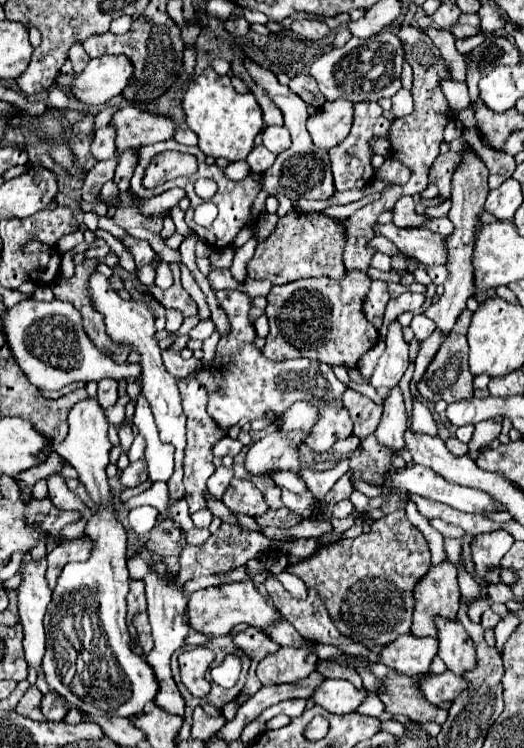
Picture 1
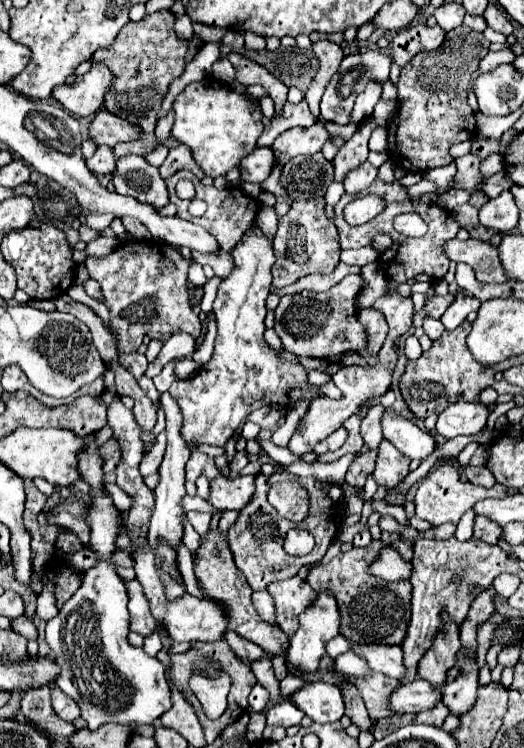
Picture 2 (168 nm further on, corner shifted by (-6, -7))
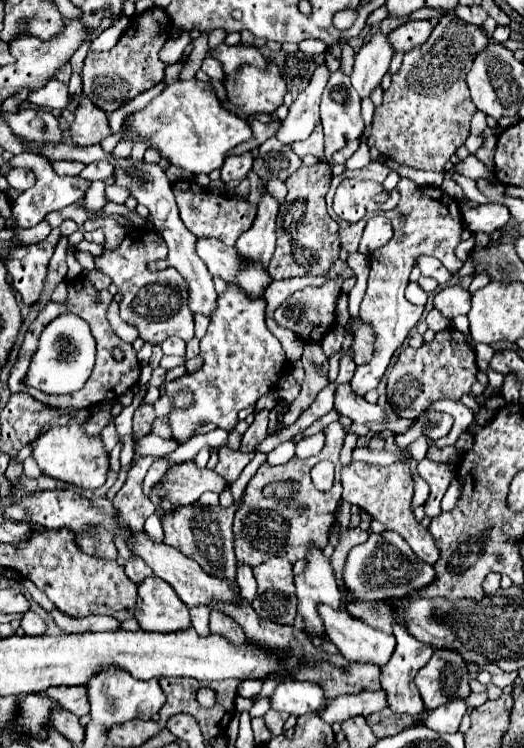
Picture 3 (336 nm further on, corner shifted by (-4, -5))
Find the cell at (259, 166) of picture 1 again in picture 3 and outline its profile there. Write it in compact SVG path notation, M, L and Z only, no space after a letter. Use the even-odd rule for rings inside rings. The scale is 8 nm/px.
M245 152L239 156L229 156L221 168L221 180L229 182L229 180L243 180L247 178L247 174L253 168L253 154Z

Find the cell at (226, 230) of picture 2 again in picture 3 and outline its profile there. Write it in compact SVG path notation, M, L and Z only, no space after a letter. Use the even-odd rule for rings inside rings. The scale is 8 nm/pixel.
M175 182L173 192L175 192L175 198L177 198L181 220L185 222L185 226L195 236L211 236L211 238L217 238L217 240L225 242L227 246L233 246L237 242L237 238L245 230L249 230L253 220L255 220L257 206L247 202L247 200L237 200L233 196L229 198L229 196L213 194L211 190L201 188L193 182Z

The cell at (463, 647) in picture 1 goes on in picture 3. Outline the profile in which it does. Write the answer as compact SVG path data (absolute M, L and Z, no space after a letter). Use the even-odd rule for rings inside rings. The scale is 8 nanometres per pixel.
M457 698L453 702L447 702L445 706L439 706L437 710L433 710L425 724L437 732L457 732L461 718L467 712L467 702L465 698Z

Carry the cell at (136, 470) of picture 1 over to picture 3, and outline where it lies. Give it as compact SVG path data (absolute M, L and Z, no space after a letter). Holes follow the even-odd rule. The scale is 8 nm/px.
M168 417L155 418L155 422L153 422L153 428L155 428L155 432L161 438L163 439L171 438L171 429L169 426Z

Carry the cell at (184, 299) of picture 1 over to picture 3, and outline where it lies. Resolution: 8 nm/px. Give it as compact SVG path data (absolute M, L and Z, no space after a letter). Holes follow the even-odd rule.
M131 230L115 250L103 250L101 256L95 256L95 268L107 274L119 288L121 318L137 328L139 338L157 344L169 336L179 336L189 342L195 324L193 314L187 308L187 284L183 276L173 266L165 270L149 270L149 262L165 258L167 250L161 234L155 230Z

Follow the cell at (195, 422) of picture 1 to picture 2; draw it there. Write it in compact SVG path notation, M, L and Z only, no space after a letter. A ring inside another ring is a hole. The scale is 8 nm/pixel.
M193 450L187 466L185 466L185 474L187 474L187 480L189 482L195 482L201 474L205 474L209 480L215 478L219 474L213 458L209 458L207 454L201 454L199 450Z

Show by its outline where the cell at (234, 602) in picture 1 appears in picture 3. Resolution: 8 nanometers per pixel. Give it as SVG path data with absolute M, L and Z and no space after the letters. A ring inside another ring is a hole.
M157 576L139 584L135 618L145 632L173 632L191 626L189 608L173 594L173 588Z

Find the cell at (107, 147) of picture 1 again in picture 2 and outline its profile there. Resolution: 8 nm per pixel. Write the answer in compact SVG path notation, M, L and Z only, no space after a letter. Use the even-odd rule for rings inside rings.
M103 146L103 148L97 148L97 152L85 164L93 174L111 174L115 170L113 162L115 162L113 150Z

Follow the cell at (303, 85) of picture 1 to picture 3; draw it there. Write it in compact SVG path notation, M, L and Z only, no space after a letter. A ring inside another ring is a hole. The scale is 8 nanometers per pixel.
M255 120L255 122L251 122L251 128L253 128L253 138L251 140L247 140L245 144L241 144L241 146L237 146L237 150L233 150L231 154L241 154L241 152L251 152L251 150L255 150L255 148L259 148L265 140L269 140L271 136L275 136L277 134L277 122L273 120L273 122L261 122L261 120Z

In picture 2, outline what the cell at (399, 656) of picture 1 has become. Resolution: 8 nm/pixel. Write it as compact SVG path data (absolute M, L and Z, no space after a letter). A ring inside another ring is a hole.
M351 644L351 650L367 662L373 672L381 672L391 678L403 676L403 650L399 644Z

